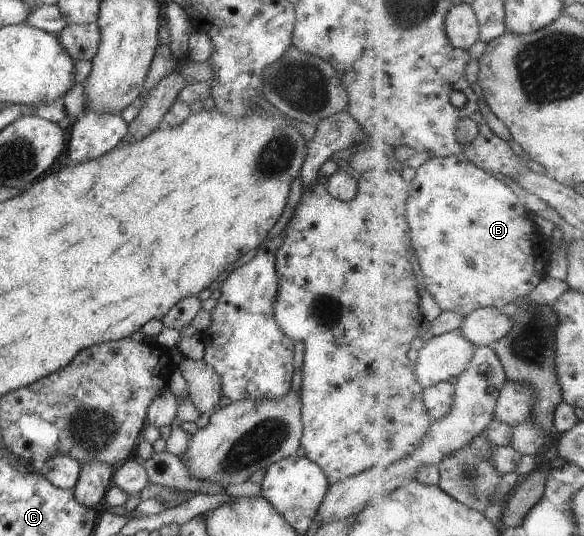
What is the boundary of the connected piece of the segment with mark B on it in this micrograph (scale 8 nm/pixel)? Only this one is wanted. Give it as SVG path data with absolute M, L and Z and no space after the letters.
M462 155L429 158L417 169L411 171L409 178L410 196L409 202L407 203L407 219L409 220L411 228L411 244L413 252L415 253L415 262L419 270L419 277L424 278L427 289L432 293L435 300L438 301L439 307L443 311L459 312L467 317L476 309L510 309L510 302L514 302L516 298L530 294L530 292L542 282L543 278L546 277L546 267L548 266L548 259L552 253L549 250L548 239L540 233L541 228L533 220L534 215L524 207L521 198L512 192L510 185L504 184L504 182L495 178L494 175L479 169Z

